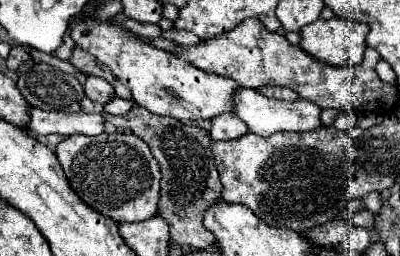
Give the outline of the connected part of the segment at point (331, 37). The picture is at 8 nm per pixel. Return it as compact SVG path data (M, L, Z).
M340 17L318 19L300 29L300 49L304 49L314 59L328 63L328 65L340 65L340 67L358 65L362 61L362 53L366 49L366 35L368 35L368 25L364 25L364 23L346 21Z

